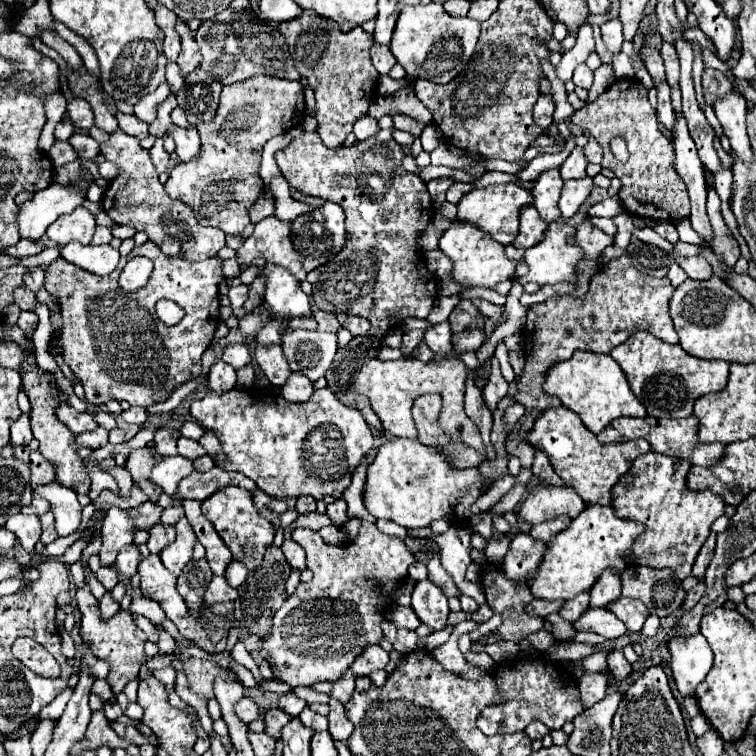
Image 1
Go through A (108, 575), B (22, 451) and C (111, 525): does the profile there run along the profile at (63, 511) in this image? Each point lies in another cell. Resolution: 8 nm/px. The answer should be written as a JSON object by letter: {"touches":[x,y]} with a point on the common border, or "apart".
{"A":"apart","B":{"touches":[43,483]},"C":"apart"}

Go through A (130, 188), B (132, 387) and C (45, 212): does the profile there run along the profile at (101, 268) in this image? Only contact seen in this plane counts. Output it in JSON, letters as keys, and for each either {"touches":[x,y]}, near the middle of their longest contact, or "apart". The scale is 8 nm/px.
{"A":"apart","B":{"touches":[90,271]},"C":"apart"}

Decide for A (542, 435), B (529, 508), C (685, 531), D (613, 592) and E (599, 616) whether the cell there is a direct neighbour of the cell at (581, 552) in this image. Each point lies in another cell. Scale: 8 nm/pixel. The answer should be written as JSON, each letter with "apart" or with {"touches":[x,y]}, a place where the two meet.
{"A":{"touches":[598,504]},"B":{"touches":[579,512]},"C":{"touches":[632,520]},"D":{"touches":[601,574]},"E":"apart"}

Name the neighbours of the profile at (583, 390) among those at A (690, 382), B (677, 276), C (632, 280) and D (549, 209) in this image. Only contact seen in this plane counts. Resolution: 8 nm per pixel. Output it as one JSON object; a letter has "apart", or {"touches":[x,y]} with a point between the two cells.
{"A":{"touches":[628,383]},"B":"apart","C":{"touches":[563,360]},"D":"apart"}

